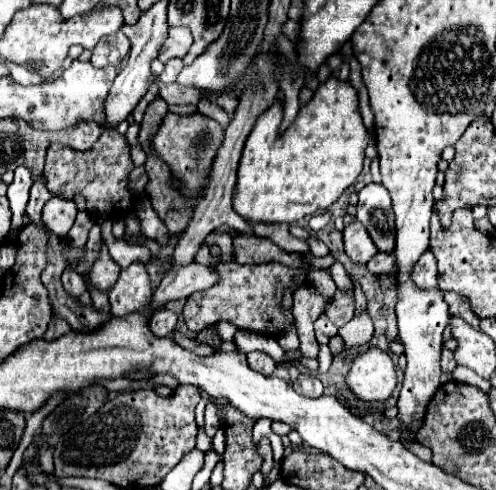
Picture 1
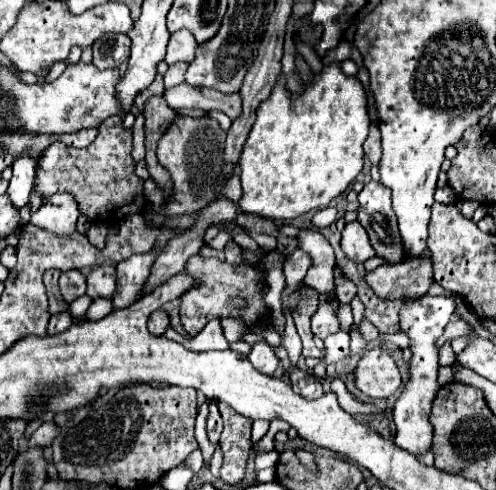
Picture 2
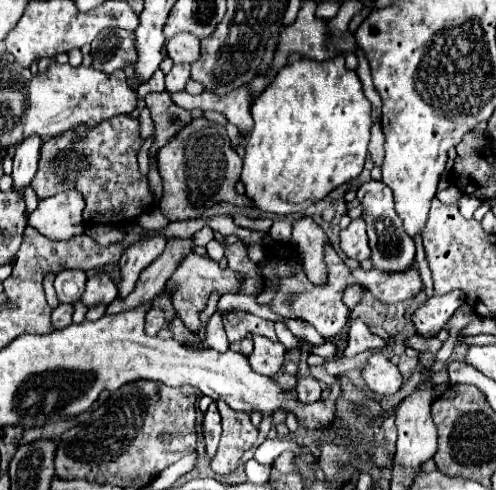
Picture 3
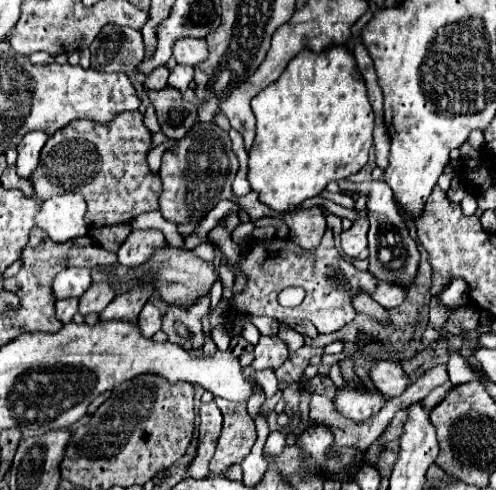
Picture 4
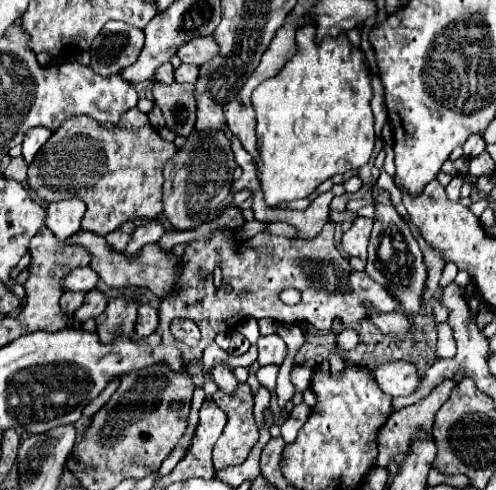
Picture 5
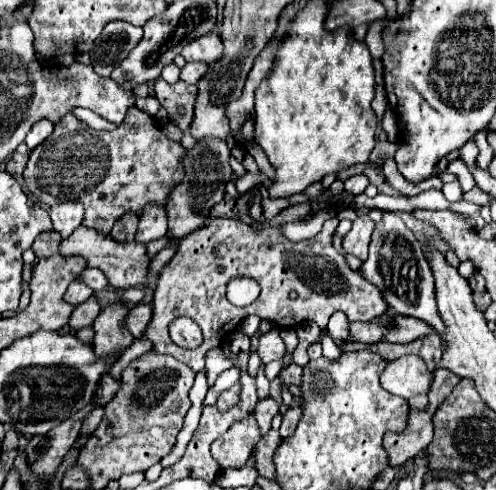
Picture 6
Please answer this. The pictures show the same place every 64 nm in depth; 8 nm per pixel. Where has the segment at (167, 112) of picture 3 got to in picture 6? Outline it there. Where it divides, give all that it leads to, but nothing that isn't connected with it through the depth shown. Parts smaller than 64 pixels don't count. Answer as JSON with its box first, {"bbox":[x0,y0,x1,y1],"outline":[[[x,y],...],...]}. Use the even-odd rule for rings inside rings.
{"bbox":[154,78,196,132],"outline":[[[162,78],[154,82],[154,96],[162,108],[166,108],[170,122],[174,122],[182,132],[188,132],[194,118],[196,86],[184,84],[182,80],[170,86]]]}

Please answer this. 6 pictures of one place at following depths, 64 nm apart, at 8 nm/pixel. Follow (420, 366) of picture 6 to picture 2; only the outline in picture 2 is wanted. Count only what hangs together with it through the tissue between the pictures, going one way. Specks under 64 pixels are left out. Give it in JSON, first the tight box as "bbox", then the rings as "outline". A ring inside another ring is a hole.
{"bbox":[354,348,402,398],"outline":[[[372,348],[358,360],[354,382],[368,398],[388,398],[398,390],[402,380],[390,352],[384,348]]]}

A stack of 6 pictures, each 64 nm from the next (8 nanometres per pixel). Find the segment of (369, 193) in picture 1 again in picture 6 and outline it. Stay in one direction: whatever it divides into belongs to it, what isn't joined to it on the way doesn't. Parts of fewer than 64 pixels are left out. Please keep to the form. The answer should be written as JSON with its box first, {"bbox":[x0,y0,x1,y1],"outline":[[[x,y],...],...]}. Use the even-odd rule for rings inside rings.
{"bbox":[360,212,444,352],"outline":[[[384,212],[380,226],[376,224],[370,242],[370,256],[360,272],[366,276],[366,280],[370,280],[374,286],[380,288],[384,300],[390,304],[390,310],[402,316],[422,318],[424,322],[428,322],[438,332],[442,342],[440,348],[444,352],[444,324],[436,310],[436,298],[434,298],[436,292],[434,292],[434,278],[430,264],[426,262],[422,246],[416,240],[416,236],[406,228],[406,224],[396,214]]]}

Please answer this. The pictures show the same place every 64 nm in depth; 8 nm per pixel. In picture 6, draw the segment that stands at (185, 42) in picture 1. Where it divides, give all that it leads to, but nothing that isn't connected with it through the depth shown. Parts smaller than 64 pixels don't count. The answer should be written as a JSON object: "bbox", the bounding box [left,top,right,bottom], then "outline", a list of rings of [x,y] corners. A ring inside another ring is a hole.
{"bbox":[180,32,222,62],"outline":[[[210,32],[188,42],[180,54],[186,62],[214,62],[222,56],[222,40],[218,32]]]}

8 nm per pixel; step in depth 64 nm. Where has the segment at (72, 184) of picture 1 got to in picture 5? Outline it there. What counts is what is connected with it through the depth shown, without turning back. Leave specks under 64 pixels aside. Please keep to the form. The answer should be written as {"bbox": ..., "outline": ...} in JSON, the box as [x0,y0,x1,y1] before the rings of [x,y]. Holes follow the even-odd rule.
{"bbox":[28,108,176,236],"outline":[[[138,108],[124,112],[124,116],[112,128],[104,128],[88,116],[74,116],[68,118],[36,154],[36,160],[28,168],[28,186],[42,202],[64,200],[72,196],[84,200],[88,206],[88,230],[106,236],[128,220],[154,218],[162,212],[162,168],[164,162],[174,154],[176,146],[172,142],[164,142],[148,124],[148,116]]]}

